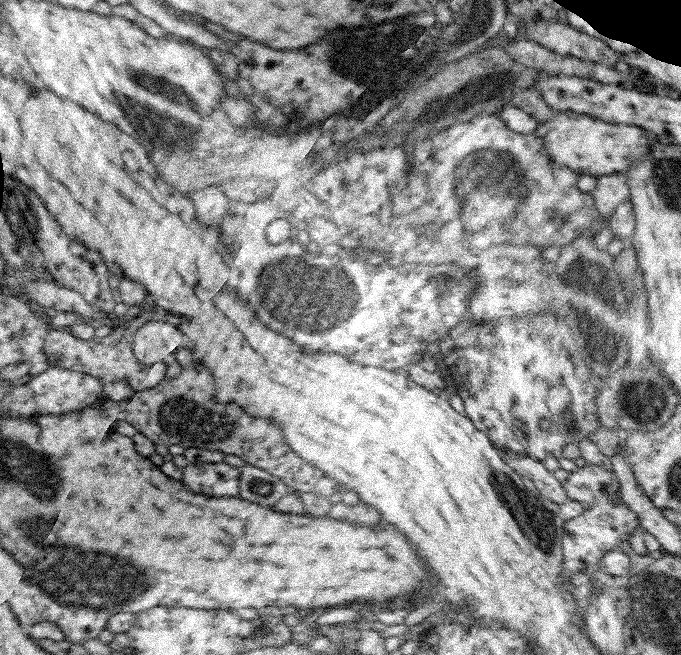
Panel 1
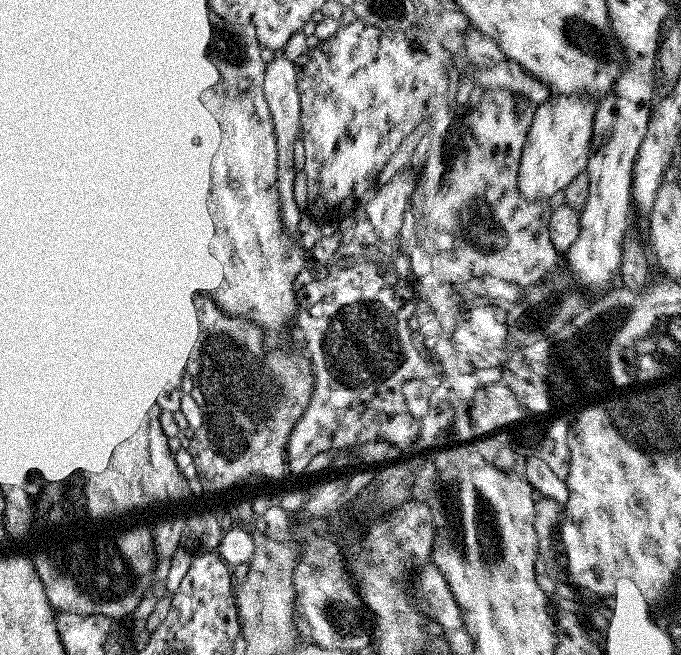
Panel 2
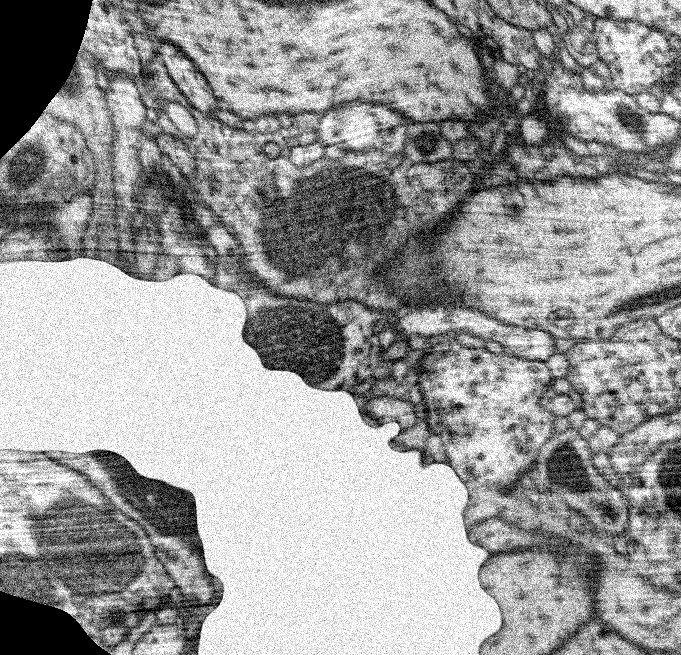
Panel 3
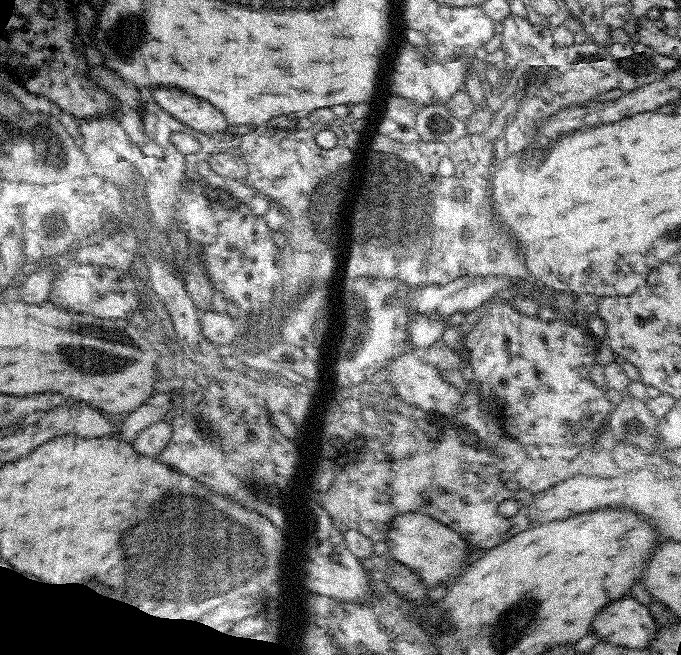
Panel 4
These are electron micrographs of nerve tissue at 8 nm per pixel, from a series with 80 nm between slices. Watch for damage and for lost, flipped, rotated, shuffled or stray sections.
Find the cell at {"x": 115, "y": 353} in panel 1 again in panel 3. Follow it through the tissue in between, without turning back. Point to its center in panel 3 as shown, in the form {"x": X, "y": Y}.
{"x": 326, "y": 231}

